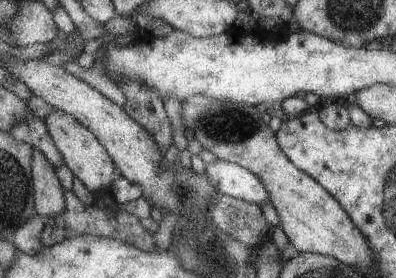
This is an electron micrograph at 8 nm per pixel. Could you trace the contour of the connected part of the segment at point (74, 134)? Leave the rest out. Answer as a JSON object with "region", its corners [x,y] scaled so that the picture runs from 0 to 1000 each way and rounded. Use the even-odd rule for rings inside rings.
{"region":[[[141,392],[114,428],[126,482],[136,493],[157,550],[164,590],[179,608],[184,629],[207,651],[230,694],[245,694],[253,680],[280,680],[285,651],[303,619],[295,608],[288,565],[270,543],[268,522],[210,439],[159,396]]]}

